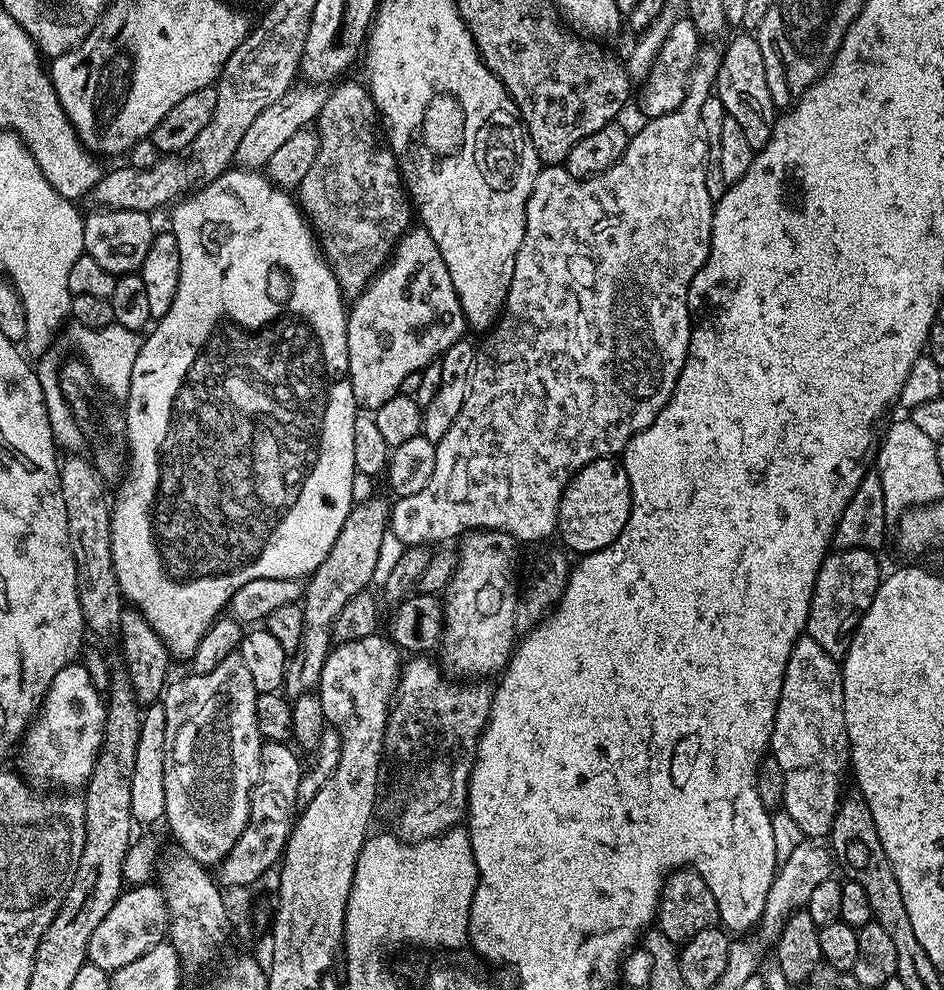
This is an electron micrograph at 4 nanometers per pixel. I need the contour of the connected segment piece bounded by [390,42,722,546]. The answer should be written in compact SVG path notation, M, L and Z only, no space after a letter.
M708 42L703 45L698 54L698 58L692 67L692 73L688 79L686 86L686 98L682 98L682 106L678 106L678 110L674 110L670 114L662 114L661 116L651 117L641 126L637 132L631 133L628 145L626 146L626 154L622 154L622 158L614 166L610 166L610 170L606 170L597 176L589 176L586 180L574 178L562 166L544 166L541 167L540 173L534 178L534 190L528 199L526 206L526 226L524 227L524 237L522 238L522 246L518 246L518 254L514 258L514 278L510 278L510 290L504 299L504 311L500 313L500 319L492 325L488 336L484 341L479 341L476 350L476 361L472 367L472 377L470 378L470 386L466 394L466 402L462 402L462 414L458 414L458 418L454 418L454 426L450 426L450 430L446 430L446 438L442 438L436 445L437 457L434 463L434 474L430 477L430 482L426 483L422 491L418 494L411 494L410 497L399 498L391 505L390 508L390 532L391 535L397 536L405 546L414 544L423 544L425 546L436 546L441 542L452 542L457 538L463 537L465 534L473 530L487 530L489 532L508 532L515 536L517 541L524 540L544 540L548 535L556 532L556 515L558 514L558 506L560 499L564 493L564 487L572 481L573 476L578 470L582 470L582 466L586 466L590 462L594 462L603 456L619 457L623 453L624 448L630 442L630 438L634 434L638 434L642 430L646 430L646 426L650 426L654 422L654 418L658 418L658 414L668 404L668 400L672 396L674 386L680 377L682 366L688 357L688 343L692 337L693 317L690 315L688 306L688 291L690 290L690 282L694 278L694 274L698 274L701 266L708 261L708 251L712 245L712 210L714 202L710 198L710 194L706 190L706 168L708 166L708 139L706 138L706 130L702 126L702 105L706 103L706 98L713 95L716 87L716 75L718 74L718 66L720 65L721 49L715 48L715 43Z

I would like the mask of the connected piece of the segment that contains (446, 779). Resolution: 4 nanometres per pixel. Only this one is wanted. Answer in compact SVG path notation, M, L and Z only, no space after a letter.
M428 658L409 659L412 661L401 667L400 681L396 683L396 695L392 697L384 731L385 753L392 755L408 775L408 801L400 812L398 832L409 842L438 836L465 819L468 783L476 764L476 751L488 721L494 691L488 682L457 682L445 675L435 659L424 659Z

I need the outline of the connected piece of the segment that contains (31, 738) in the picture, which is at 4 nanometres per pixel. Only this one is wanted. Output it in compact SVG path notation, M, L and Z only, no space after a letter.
M73 662L58 670L36 719L24 733L19 749L19 771L37 785L57 784L60 790L83 789L94 770L94 762L104 741L105 711L105 697L101 689L90 682L90 674L83 663Z

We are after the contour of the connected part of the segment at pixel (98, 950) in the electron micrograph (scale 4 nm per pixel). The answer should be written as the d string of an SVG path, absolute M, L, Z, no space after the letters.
M155 883L137 884L120 893L110 914L98 922L90 934L87 963L98 966L103 972L114 973L122 966L142 958L154 945L161 943L168 934L168 900Z

